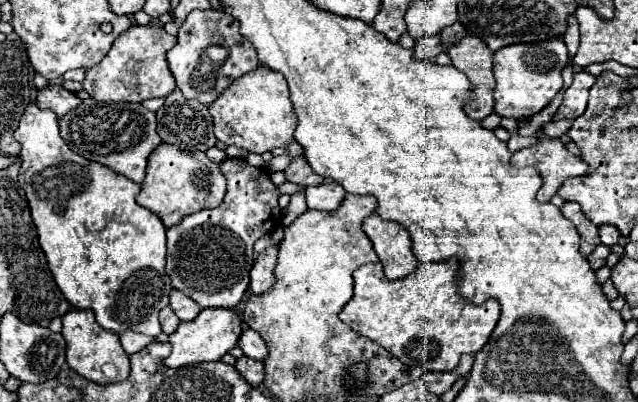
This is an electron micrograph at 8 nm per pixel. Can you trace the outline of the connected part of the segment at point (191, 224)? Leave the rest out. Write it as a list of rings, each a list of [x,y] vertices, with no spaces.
[[[224,159],[220,169],[228,181],[228,189],[224,195],[224,203],[216,209],[200,211],[186,217],[182,223],[170,227],[166,231],[168,237],[168,257],[166,257],[166,273],[172,279],[172,287],[180,289],[188,297],[192,297],[202,309],[204,307],[236,307],[248,289],[248,275],[254,265],[252,247],[254,243],[266,235],[272,227],[276,227],[282,219],[282,211],[278,207],[278,189],[270,179],[266,169],[258,169],[248,165],[244,159]]]

